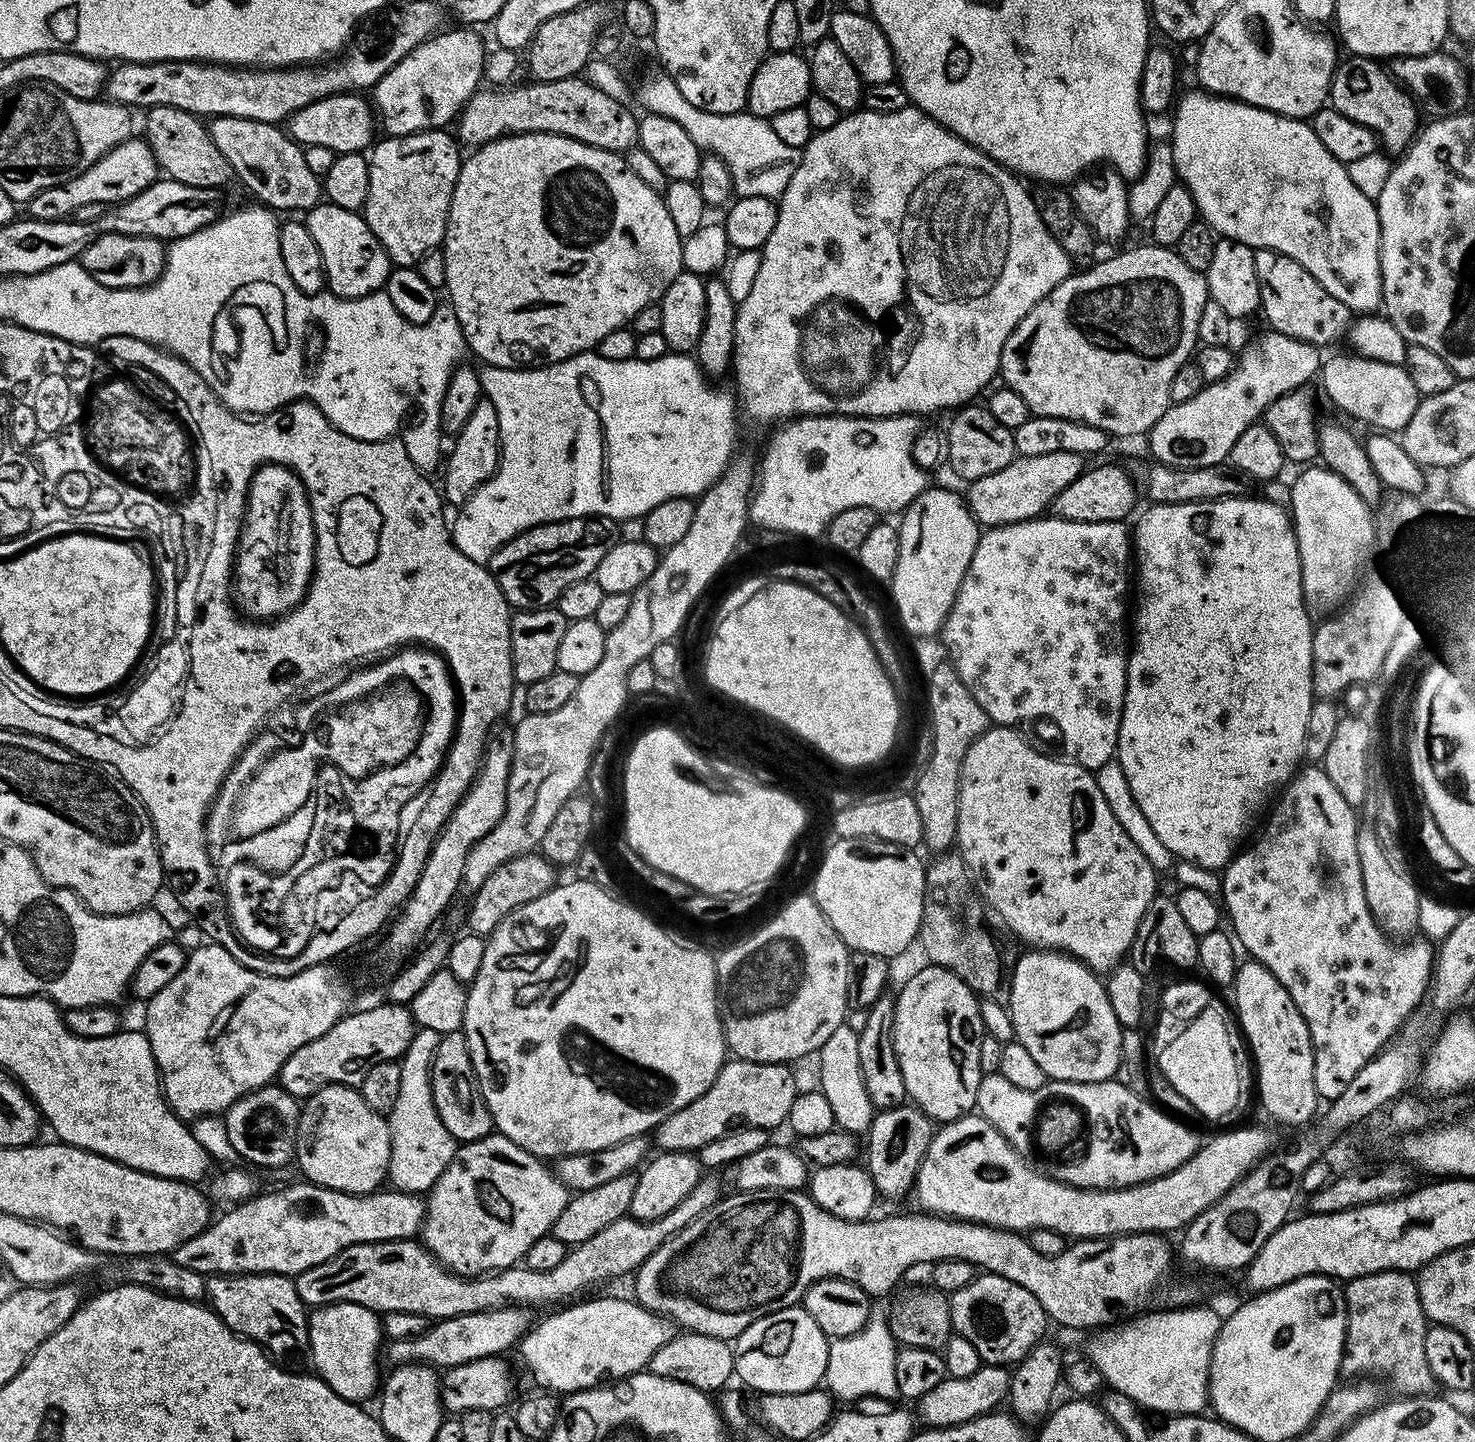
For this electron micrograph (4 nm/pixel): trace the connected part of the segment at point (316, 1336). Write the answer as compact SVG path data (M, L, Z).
M350 1302L316 1306L308 1312L308 1352L312 1356L315 1375L342 1398L365 1402L377 1395L382 1380L381 1317L366 1306Z

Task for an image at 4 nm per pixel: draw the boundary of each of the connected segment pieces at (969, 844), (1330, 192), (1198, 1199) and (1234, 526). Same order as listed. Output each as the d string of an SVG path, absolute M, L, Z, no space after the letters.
M992 726L973 742L970 750L966 750L966 758L960 771L960 797L958 798L958 830L955 847L960 857L968 865L971 875L984 879L982 896L987 907L1000 915L1000 920L1024 943L1036 950L1055 950L1067 952L1076 960L1082 960L1093 972L1107 974L1125 959L1128 951L1133 951L1136 942L1136 931L1150 906L1150 902L1158 894L1156 879L1158 873L1152 863L1134 846L1130 834L1122 830L1118 818L1114 818L1114 810L1106 806L1106 798L1102 798L1102 790L1098 790L1095 775L1089 769L1067 759L1055 760L1052 756L1043 756L1036 748L1031 748L1017 729L1012 726Z
M1195 90L1181 95L1175 101L1176 117L1172 120L1172 136L1170 143L1173 150L1173 166L1179 183L1184 184L1194 194L1196 211L1199 219L1204 221L1217 235L1234 239L1252 249L1274 249L1294 259L1310 274L1317 278L1320 285L1332 297L1337 298L1349 311L1356 314L1370 314L1382 304L1382 274L1380 273L1380 223L1375 203L1350 182L1350 174L1346 165L1338 162L1322 142L1318 142L1318 134L1314 134L1311 123L1303 120L1292 120L1289 116L1280 116L1276 112L1267 112L1265 108L1256 108L1253 104L1243 104L1241 100L1233 100L1223 96L1214 96L1210 92Z
M969 1114L945 1123L943 1126L935 1129L930 1146L922 1158L920 1169L916 1175L914 1193L916 1192L916 1200L924 1207L921 1209L925 1213L934 1216L947 1216L953 1220L973 1220L975 1224L989 1224L995 1228L1005 1228L1008 1232L1027 1234L1034 1228L1049 1228L1055 1232L1062 1233L1065 1238L1079 1238L1081 1240L1089 1240L1095 1236L1124 1236L1128 1232L1169 1234L1168 1232L1174 1231L1175 1228L1177 1230L1183 1229L1194 1217L1202 1214L1202 1210L1206 1210L1211 1204L1218 1202L1218 1198L1222 1198L1222 1194L1226 1194L1226 1190L1233 1188L1253 1166L1260 1163L1268 1155L1270 1149L1273 1147L1273 1144L1271 1144L1272 1140L1268 1137L1268 1132L1264 1128L1232 1128L1229 1132L1220 1132L1217 1136L1210 1137L1209 1140L1205 1139L1200 1147L1196 1149L1195 1154L1185 1164L1178 1166L1172 1172L1167 1172L1164 1176L1159 1176L1157 1180L1148 1180L1144 1184L1136 1184L1132 1188L1114 1188L1111 1190L1076 1188L1073 1184L1063 1184L1061 1180L1051 1180L1049 1176L1040 1175L1032 1165L1027 1164L1012 1149L1010 1142L1006 1142L1006 1138L1002 1138L1002 1134L994 1126L990 1126L990 1122L986 1122L986 1118L982 1118L979 1114Z
M1252 496L1242 498L1225 498L1225 500L1207 500L1206 502L1194 502L1193 504L1152 504L1144 513L1139 513L1140 521L1131 533L1130 539L1134 549L1134 584L1140 587L1140 593L1134 596L1134 616L1136 612L1136 636L1131 637L1130 651L1128 654L1128 673L1126 674L1126 694L1122 706L1122 722L1118 730L1118 742L1116 743L1115 759L1119 760L1122 770L1126 770L1126 782L1130 782L1130 791L1134 793L1134 802L1142 806L1142 814L1146 814L1146 822L1150 822L1154 834L1162 841L1162 846L1170 850L1173 857L1181 861L1188 861L1200 867L1215 870L1223 869L1225 864L1231 864L1233 856L1237 855L1241 847L1240 839L1248 832L1252 819L1269 807L1270 801L1287 785L1288 781L1296 775L1298 765L1304 756L1304 739L1306 738L1306 722L1310 718L1310 710L1314 703L1312 694L1312 634L1314 631L1314 620L1308 608L1304 605L1302 594L1302 566L1298 554L1298 542L1296 541L1296 530L1290 519L1289 513L1284 512L1272 500L1256 500Z

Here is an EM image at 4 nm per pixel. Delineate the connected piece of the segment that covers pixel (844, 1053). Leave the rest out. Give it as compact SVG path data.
M846 1022L830 1034L830 1038L826 1040L818 1053L818 1059L820 1059L820 1084L818 1084L818 1088L827 1102L830 1103L830 1110L834 1113L835 1125L841 1131L864 1134L867 1133L872 1124L874 1107L869 1100L860 1072L858 1036L859 1031Z

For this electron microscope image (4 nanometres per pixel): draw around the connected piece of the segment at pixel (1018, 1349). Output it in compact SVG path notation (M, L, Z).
M991 1274L977 1275L976 1279L971 1280L962 1290L951 1293L949 1299L949 1310L952 1312L952 1326L955 1335L966 1338L978 1350L981 1361L984 1364L998 1364L1001 1366L1012 1366L1023 1360L1025 1354L1045 1339L1047 1328L1050 1328L1048 1316L1042 1310L1042 1302L1030 1294L1022 1286L1010 1282L1001 1276Z

